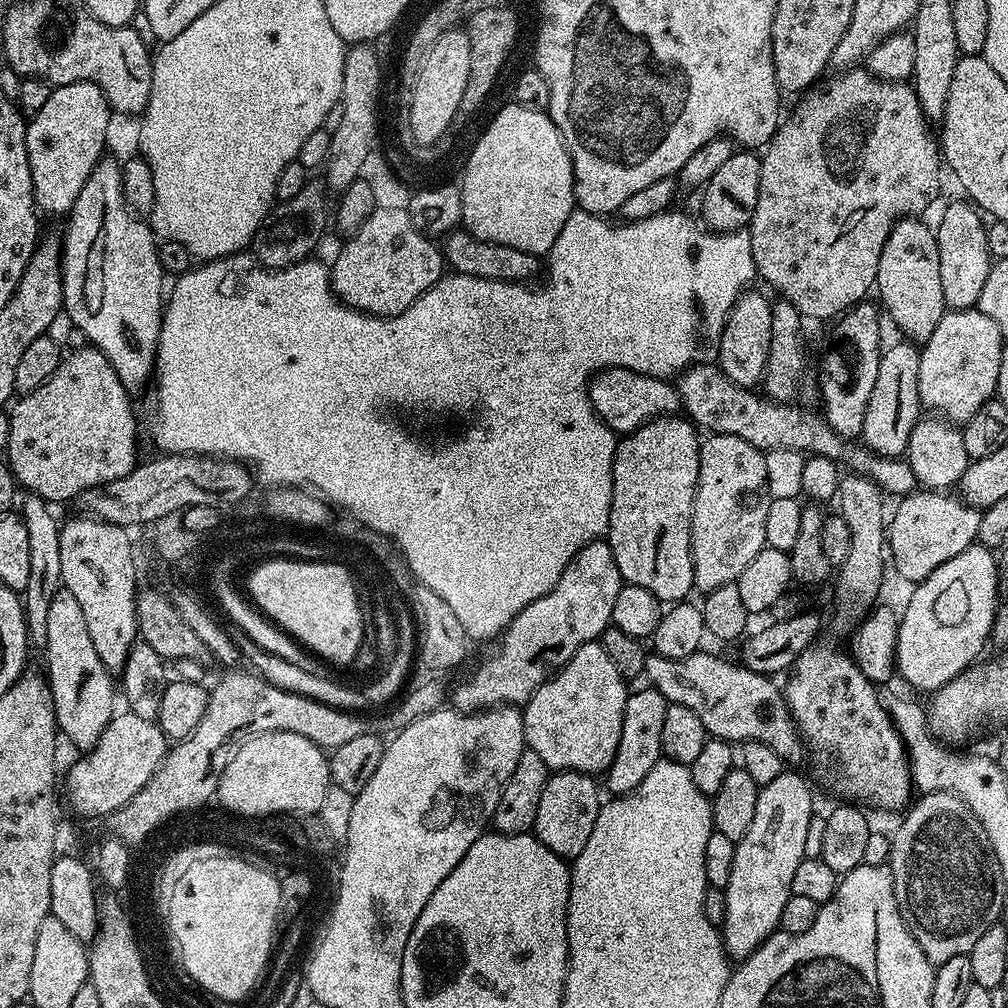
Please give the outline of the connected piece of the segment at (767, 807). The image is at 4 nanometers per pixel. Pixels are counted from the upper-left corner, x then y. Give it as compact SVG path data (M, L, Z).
M786 770L774 778L774 782L763 785L758 794L758 806L754 806L754 819L750 821L750 830L736 841L734 866L730 869L730 882L723 889L725 894L725 918L722 925L724 948L729 957L743 958L748 956L766 938L780 927L782 909L793 895L792 883L794 870L806 859L806 830L810 830L810 822L814 815L812 809L812 792L804 785L802 777L796 770Z

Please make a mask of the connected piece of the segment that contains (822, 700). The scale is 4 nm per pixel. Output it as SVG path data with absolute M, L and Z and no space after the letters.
M817 642L796 659L786 679L788 708L821 778L830 787L853 796L848 797L853 801L861 800L856 801L861 805L903 809L914 796L908 749L891 711L886 704L884 708L876 693L877 685L858 670L851 655L843 656Z

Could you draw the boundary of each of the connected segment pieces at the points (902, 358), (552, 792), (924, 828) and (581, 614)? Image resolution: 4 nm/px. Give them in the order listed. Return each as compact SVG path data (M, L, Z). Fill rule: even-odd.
M899 342L883 349L878 362L878 379L870 390L870 403L866 406L866 422L862 422L862 444L877 456L900 458L908 451L910 434L922 418L922 405L918 394L918 362L920 348L911 342Z
M553 771L546 786L542 786L542 798L538 798L534 834L543 844L550 846L554 854L569 862L580 856L582 850L586 850L586 842L590 842L594 822L598 822L602 797L592 780L595 779L586 772Z
M927 791L919 799L903 813L904 821L896 836L894 832L891 837L890 867L898 910L910 934L914 934L918 946L922 946L922 954L926 954L933 966L939 966L942 962L950 962L950 958L967 956L974 942L978 942L990 925L1001 919L1006 881L1000 873L998 858L986 838L986 830L982 830L978 818L970 806L962 802L962 798L952 792Z
M601 538L591 540L582 550L578 550L578 554L574 554L574 558L566 566L566 570L562 570L562 578L558 578L558 582L549 592L542 598L538 598L534 602L530 602L530 606L526 606L516 615L512 621L508 623L507 628L502 633L502 639L499 641L500 648L496 648L480 665L476 668L476 673L469 680L464 680L456 689L451 689L450 704L458 712L478 712L495 708L500 705L504 706L523 706L527 704L530 697L535 694L544 684L549 676L553 675L564 663L566 663L572 655L577 652L583 644L590 644L599 641L603 637L604 631L611 625L612 615L614 614L614 598L618 598L618 590L622 586L620 571L618 570L618 562L614 562L614 554L610 550L607 539Z

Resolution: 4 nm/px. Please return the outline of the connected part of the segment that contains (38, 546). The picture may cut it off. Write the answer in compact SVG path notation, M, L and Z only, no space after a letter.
M25 495L22 515L26 522L26 535L30 538L30 582L22 593L24 621L28 623L28 638L33 645L46 642L46 618L50 615L50 602L62 590L62 550L60 549L61 521L51 512L49 501L40 496Z

